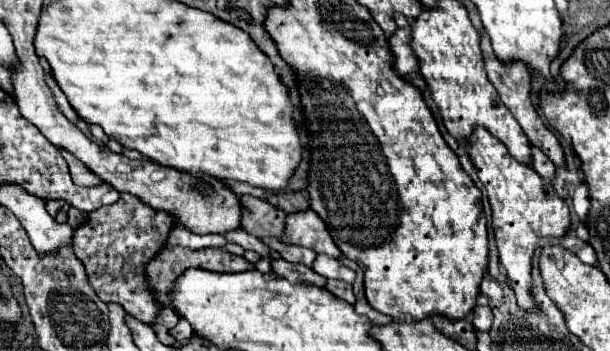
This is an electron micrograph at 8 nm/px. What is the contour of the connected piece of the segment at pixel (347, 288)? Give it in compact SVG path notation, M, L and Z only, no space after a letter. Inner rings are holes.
M327 281L325 289L329 289L335 297L347 301L349 305L355 305L355 295L353 295L353 289L349 283L343 283L343 281Z

